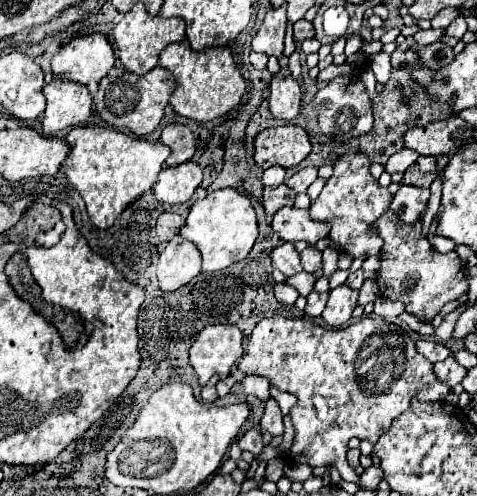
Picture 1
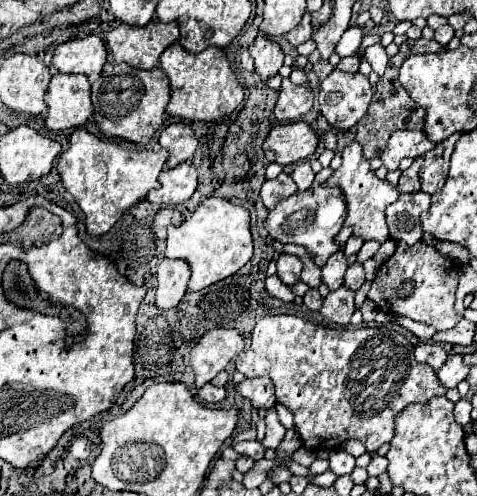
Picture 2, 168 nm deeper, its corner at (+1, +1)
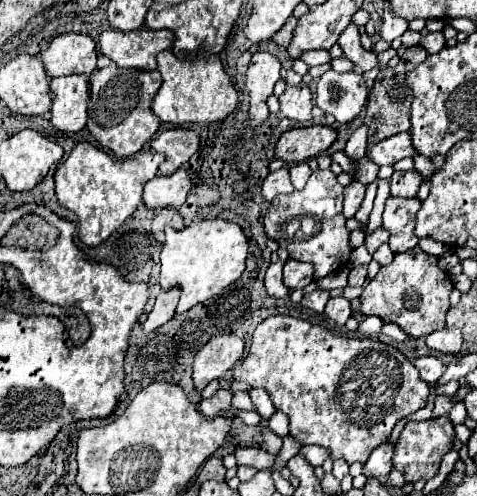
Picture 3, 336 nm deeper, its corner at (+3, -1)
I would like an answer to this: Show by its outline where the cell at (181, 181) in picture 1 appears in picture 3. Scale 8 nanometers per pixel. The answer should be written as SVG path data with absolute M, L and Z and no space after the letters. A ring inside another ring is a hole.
M178 169L172 175L158 175L144 187L144 203L146 207L180 207L186 201L186 195L192 187L192 181L186 169Z

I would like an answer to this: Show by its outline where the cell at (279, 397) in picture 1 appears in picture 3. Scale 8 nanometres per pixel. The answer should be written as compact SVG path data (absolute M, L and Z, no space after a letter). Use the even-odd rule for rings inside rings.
M276 411L268 421L268 427L280 437L285 437L289 434L289 418L281 411Z

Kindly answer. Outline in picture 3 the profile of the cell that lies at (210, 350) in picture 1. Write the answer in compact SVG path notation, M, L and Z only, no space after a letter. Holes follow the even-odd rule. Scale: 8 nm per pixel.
M236 335L212 337L196 355L192 377L196 391L202 391L212 379L220 379L242 357L244 341Z

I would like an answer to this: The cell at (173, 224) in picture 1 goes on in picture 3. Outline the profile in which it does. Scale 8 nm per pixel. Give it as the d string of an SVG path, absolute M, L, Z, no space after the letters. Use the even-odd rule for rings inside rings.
M160 209L158 215L152 219L152 235L156 237L158 243L164 243L164 227L170 225L174 229L182 229L182 217L176 209Z

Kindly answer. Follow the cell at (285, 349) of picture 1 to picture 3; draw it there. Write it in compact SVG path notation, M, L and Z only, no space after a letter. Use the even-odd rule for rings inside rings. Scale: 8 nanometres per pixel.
M288 315L264 319L252 335L250 351L232 371L236 381L246 381L250 387L264 387L270 393L274 407L290 417L290 435L296 441L326 447L332 451L332 459L344 457L348 463L366 463L370 451L388 441L400 419L422 409L432 391L432 387L420 379L410 359L394 345L362 337L336 337L320 325Z

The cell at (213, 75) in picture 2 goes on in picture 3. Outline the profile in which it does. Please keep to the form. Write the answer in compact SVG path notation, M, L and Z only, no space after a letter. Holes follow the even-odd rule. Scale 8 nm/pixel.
M170 49L158 55L158 71L162 73L162 87L152 101L152 111L164 123L214 123L228 117L238 105L238 91L226 75L218 55L178 59Z

